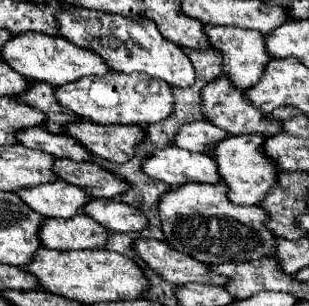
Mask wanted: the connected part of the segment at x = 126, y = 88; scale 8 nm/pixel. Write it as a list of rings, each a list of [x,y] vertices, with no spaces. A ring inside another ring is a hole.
[[[109,71],[105,75],[91,75],[77,79],[73,83],[65,83],[55,89],[55,97],[59,105],[73,111],[77,117],[93,121],[93,123],[125,123],[125,125],[149,125],[165,119],[173,109],[173,93],[171,87],[149,75],[141,73],[115,73]]]

